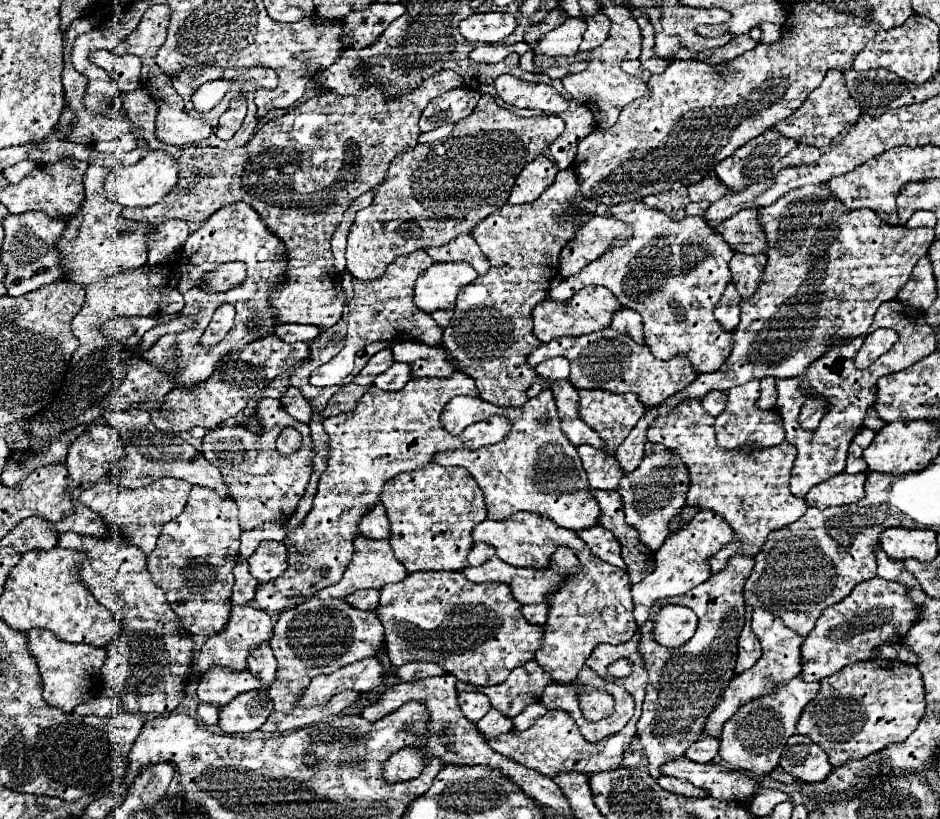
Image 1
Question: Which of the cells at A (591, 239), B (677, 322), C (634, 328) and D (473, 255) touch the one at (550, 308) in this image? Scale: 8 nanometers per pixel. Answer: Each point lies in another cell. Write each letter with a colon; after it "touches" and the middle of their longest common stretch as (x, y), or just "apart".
A: apart
B: touches (583, 288)
C: touches (613, 316)
D: apart

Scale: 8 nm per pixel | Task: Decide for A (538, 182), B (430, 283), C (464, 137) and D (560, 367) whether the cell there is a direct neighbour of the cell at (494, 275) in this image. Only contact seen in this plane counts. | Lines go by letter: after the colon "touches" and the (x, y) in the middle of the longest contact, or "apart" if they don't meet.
A: touches (539, 194)
B: touches (461, 288)
C: touches (487, 216)
D: touches (537, 373)

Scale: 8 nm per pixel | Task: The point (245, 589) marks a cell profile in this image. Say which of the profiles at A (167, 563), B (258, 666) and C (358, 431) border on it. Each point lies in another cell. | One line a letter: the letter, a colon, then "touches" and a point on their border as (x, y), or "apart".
A: touches (234, 582)
B: apart
C: touches (254, 591)

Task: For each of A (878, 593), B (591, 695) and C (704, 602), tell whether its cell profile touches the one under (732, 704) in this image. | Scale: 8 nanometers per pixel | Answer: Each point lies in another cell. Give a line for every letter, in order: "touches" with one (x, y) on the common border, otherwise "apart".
A: touches (801, 656)
B: apart
C: touches (715, 706)

